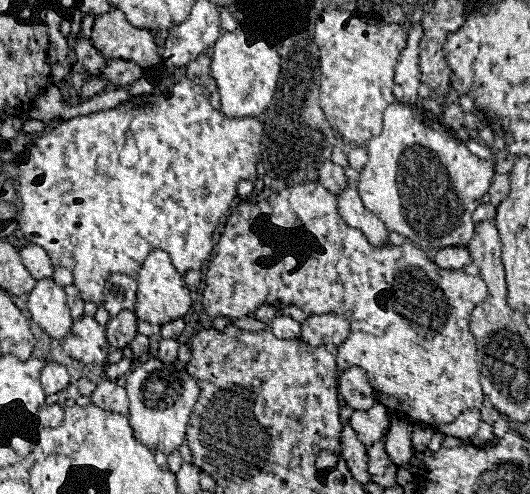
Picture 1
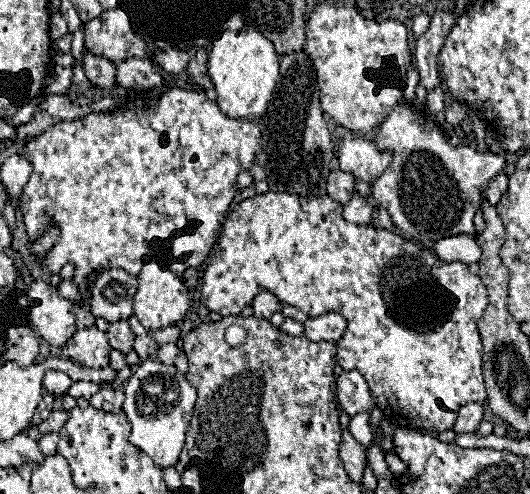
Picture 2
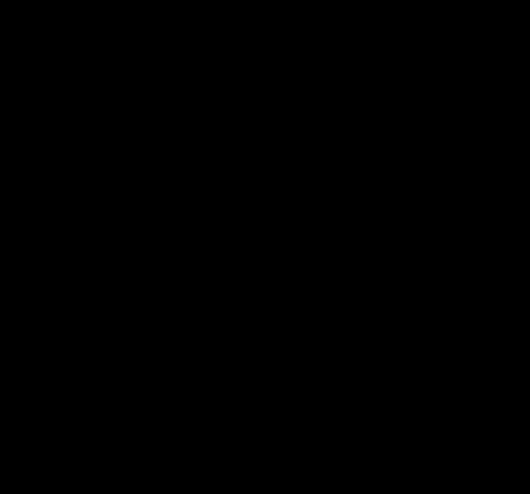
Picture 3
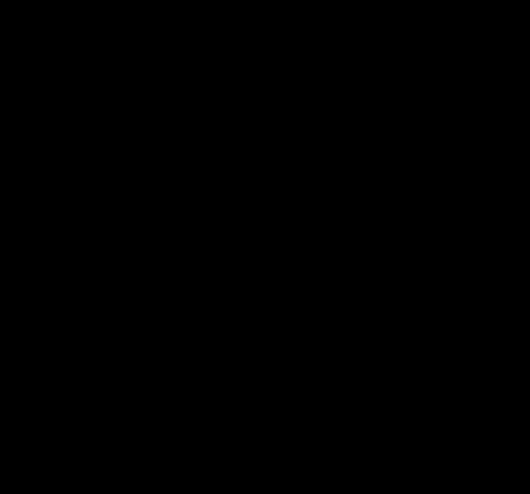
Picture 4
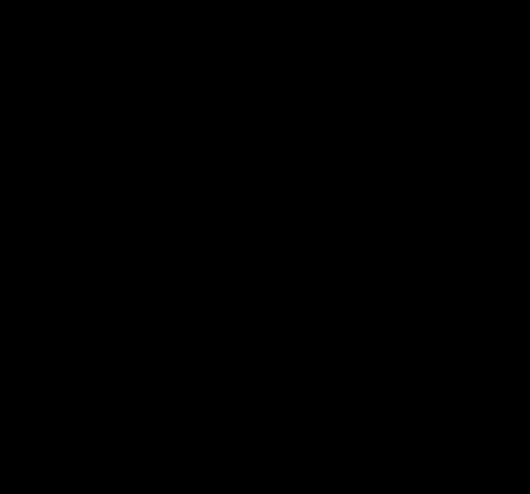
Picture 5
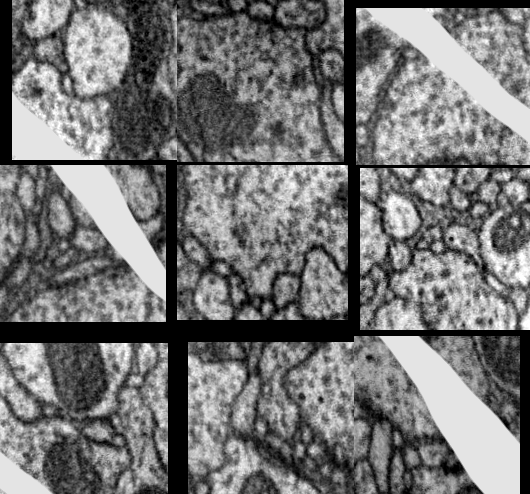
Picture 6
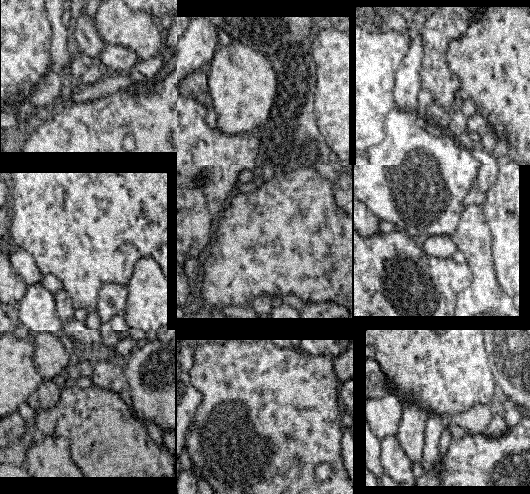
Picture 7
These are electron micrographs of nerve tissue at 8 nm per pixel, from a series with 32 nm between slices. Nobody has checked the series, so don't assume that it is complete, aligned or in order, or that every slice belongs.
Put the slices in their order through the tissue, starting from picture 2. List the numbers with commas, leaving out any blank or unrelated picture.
2, 1, 7, 6

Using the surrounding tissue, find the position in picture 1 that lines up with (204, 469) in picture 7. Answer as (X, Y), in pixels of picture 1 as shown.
(205, 459)

